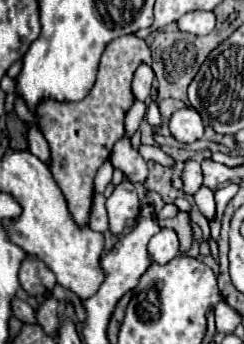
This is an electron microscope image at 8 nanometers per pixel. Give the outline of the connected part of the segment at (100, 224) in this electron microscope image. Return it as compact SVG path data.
M97 193L93 197L93 205L91 205L91 219L89 219L89 227L93 231L107 231L107 211L105 211L105 195Z

